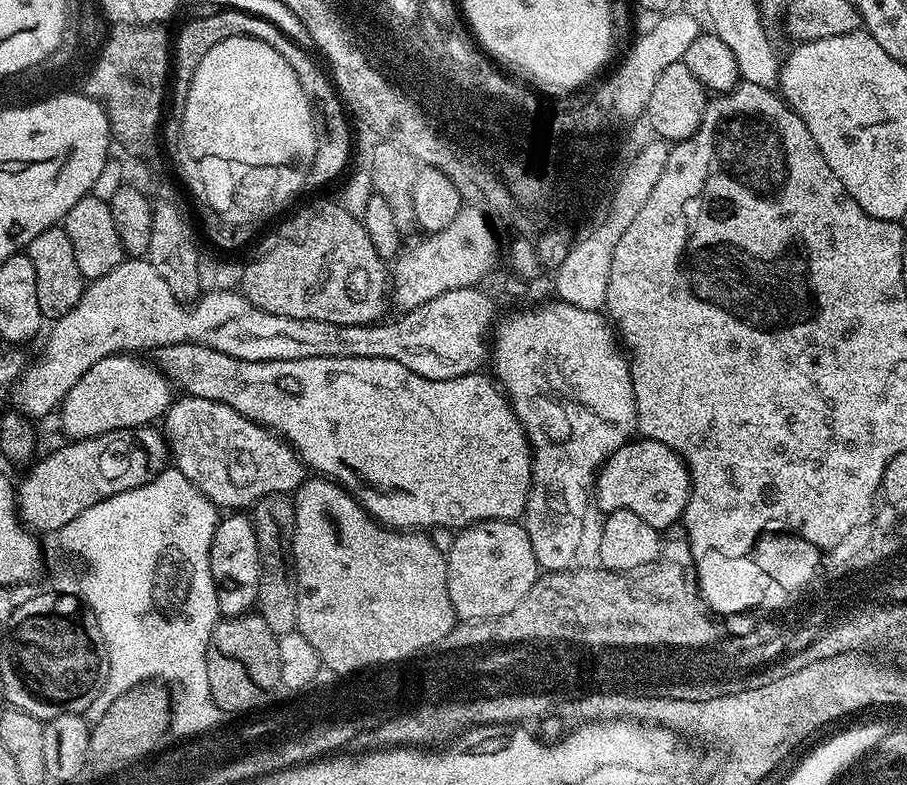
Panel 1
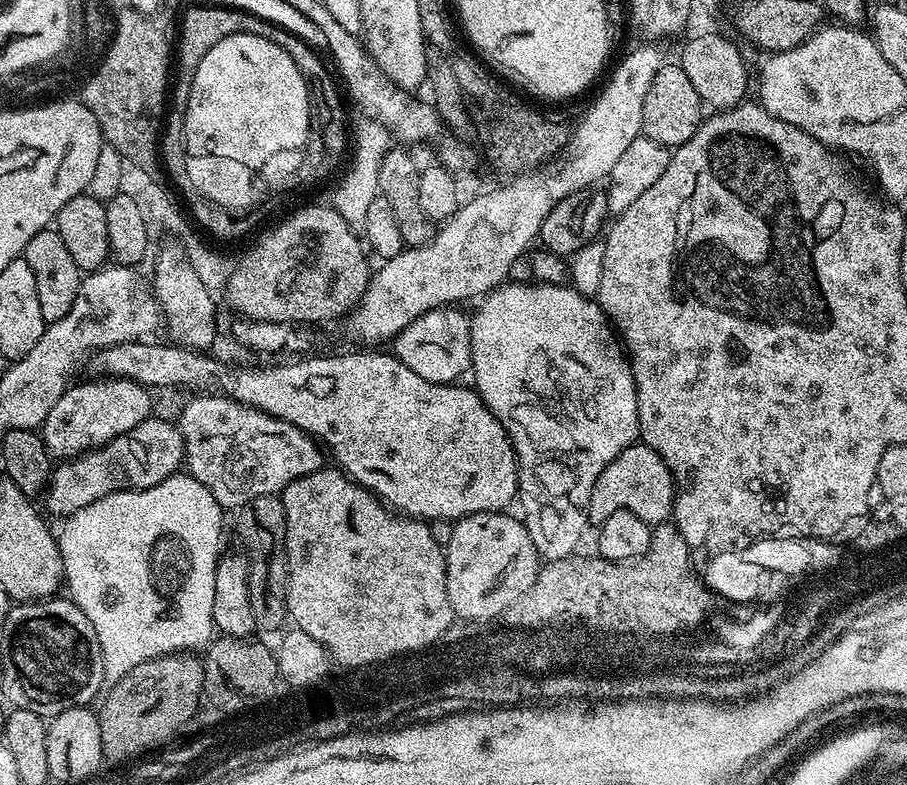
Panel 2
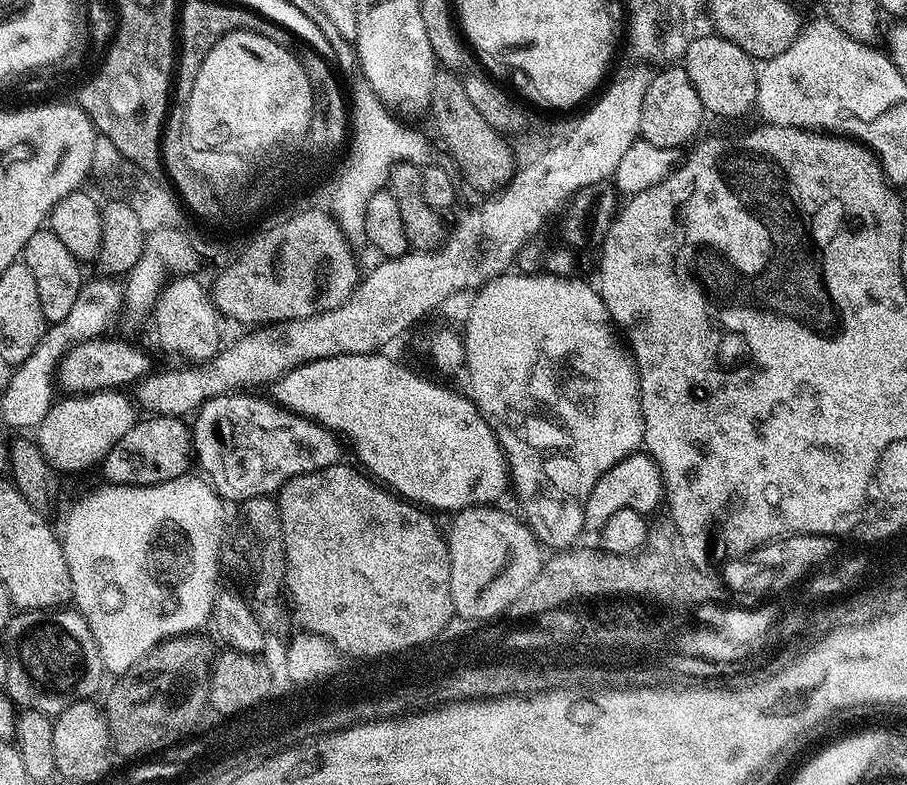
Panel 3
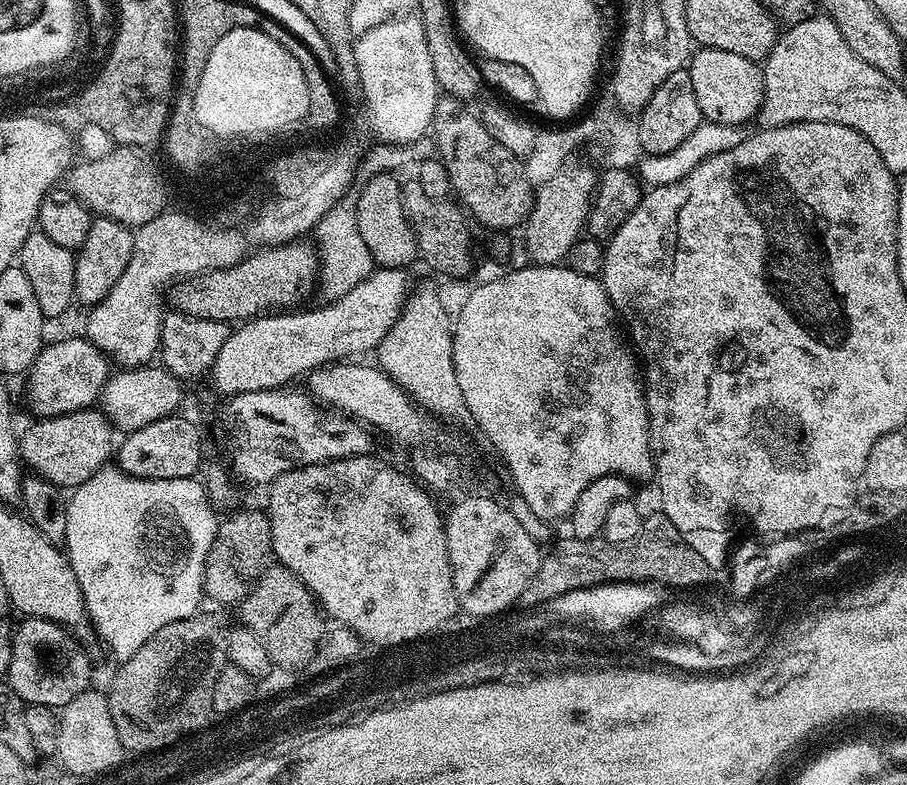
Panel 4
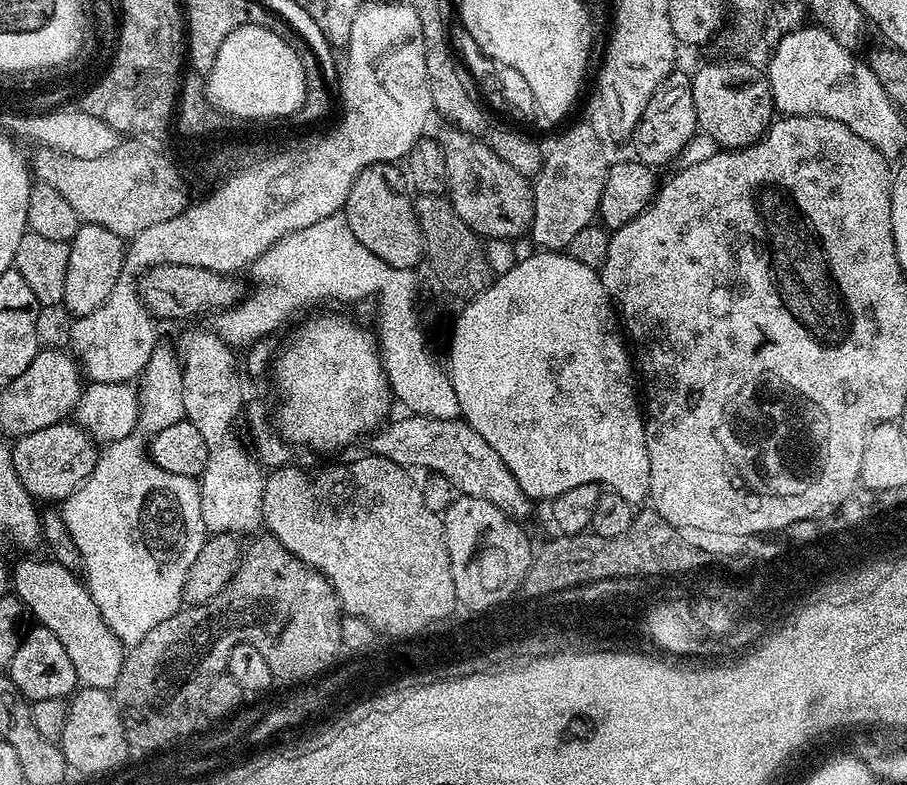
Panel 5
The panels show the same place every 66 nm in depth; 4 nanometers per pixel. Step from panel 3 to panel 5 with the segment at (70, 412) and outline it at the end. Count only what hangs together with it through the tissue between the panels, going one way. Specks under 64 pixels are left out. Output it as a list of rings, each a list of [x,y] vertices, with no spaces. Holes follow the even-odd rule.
[[[65,422],[34,430],[34,434],[19,437],[11,445],[14,467],[22,486],[37,501],[63,502],[82,487],[96,465],[97,445],[79,423]]]

